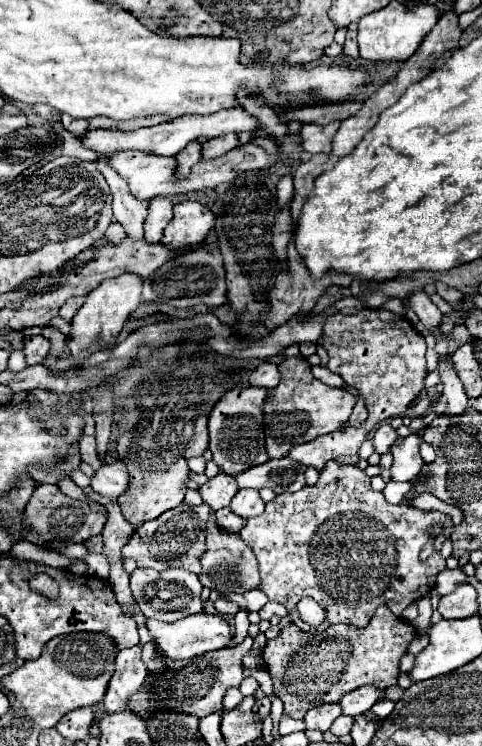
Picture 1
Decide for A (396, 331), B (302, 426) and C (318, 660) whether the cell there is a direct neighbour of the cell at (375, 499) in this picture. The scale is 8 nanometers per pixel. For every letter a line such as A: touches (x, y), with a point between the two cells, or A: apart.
A: touches (326, 462)
B: apart
C: touches (359, 626)

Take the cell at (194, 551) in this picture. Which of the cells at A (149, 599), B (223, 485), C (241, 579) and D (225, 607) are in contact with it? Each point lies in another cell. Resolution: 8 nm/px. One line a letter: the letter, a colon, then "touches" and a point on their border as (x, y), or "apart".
A: touches (168, 568)
B: touches (208, 505)
C: touches (205, 542)
D: apart

